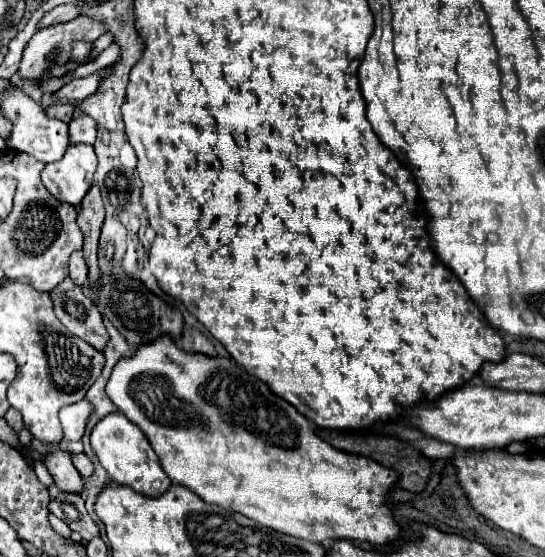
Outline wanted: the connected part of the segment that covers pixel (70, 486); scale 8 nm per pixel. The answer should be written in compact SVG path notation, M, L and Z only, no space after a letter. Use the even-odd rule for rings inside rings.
M56 448L52 454L48 454L46 456L46 468L52 474L54 484L58 486L58 490L72 492L72 494L82 494L84 480L80 476L80 472L74 468L68 450Z

